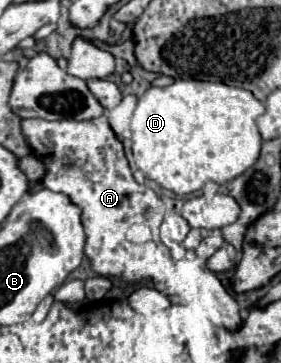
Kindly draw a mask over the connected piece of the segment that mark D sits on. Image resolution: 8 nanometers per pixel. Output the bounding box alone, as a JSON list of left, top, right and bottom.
[131,79,263,195]

